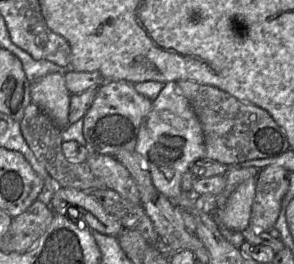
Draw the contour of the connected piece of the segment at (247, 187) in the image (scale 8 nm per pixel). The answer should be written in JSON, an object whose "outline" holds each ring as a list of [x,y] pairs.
{"outline":[[[251,177],[237,186],[223,209],[217,210],[220,226],[241,233],[249,227],[256,185],[257,178]]]}

